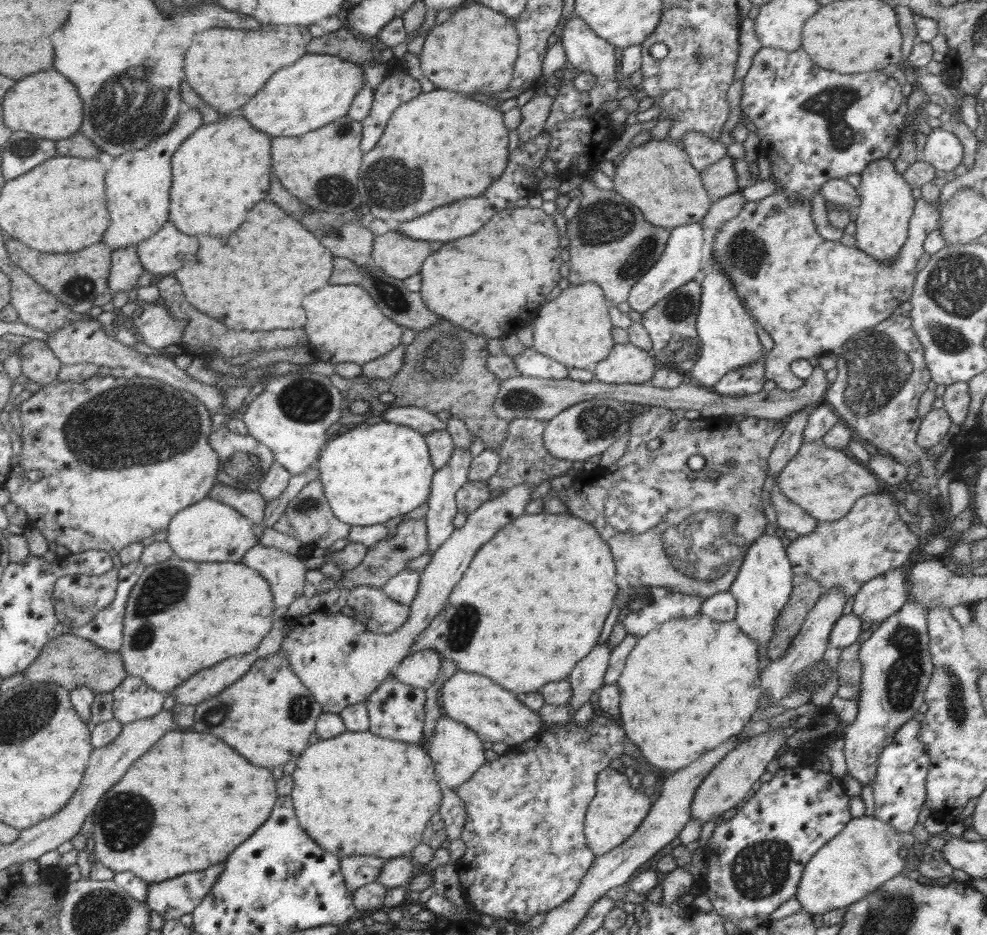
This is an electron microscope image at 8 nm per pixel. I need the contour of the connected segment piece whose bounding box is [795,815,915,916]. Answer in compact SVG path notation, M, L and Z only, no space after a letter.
M867 815L853 817L840 834L826 842L806 862L795 897L800 901L802 910L810 916L846 909L883 886L890 878L900 876L906 866L905 853L912 852L914 842L910 832L896 831L888 821Z

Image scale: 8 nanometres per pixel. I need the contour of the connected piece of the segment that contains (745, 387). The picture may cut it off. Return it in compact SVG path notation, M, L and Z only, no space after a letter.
M752 361L738 369L728 372L711 389L726 397L743 397L762 391L766 382L766 363Z

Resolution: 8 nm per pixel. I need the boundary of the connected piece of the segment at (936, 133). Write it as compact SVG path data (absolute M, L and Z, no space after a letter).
M948 127L934 128L924 146L924 162L946 174L962 165L964 148Z

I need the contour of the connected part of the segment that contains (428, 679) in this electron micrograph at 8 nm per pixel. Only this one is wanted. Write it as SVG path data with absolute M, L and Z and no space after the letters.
M425 649L404 657L392 676L407 686L426 690L440 681L442 660L436 650Z

